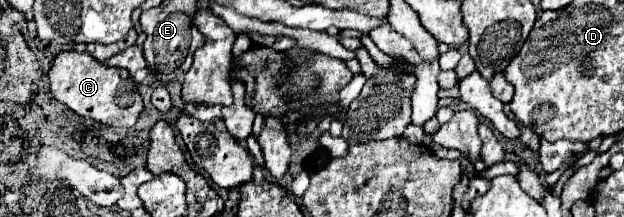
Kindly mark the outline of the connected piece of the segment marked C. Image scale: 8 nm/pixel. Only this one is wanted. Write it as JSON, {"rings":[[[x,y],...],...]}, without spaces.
{"rings":[[[77,51],[57,53],[49,69],[49,81],[51,93],[57,101],[65,103],[77,115],[89,117],[105,125],[129,129],[137,123],[137,117],[143,111],[143,101],[137,91],[135,79],[129,73],[125,73],[125,69],[109,69],[105,63],[97,61],[89,53]]]}

